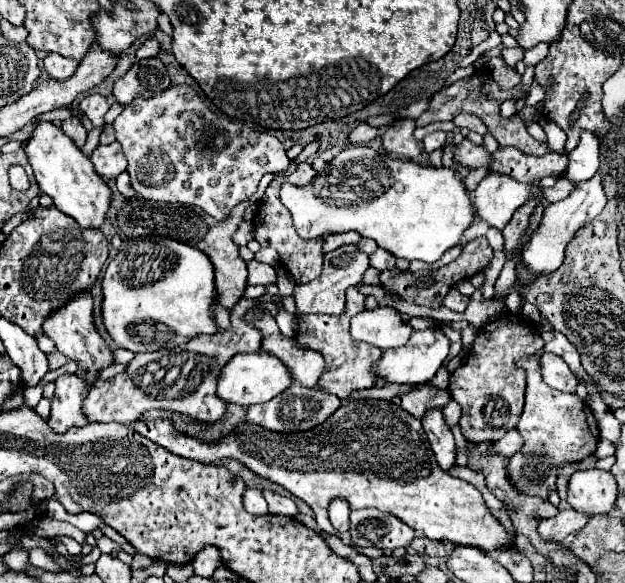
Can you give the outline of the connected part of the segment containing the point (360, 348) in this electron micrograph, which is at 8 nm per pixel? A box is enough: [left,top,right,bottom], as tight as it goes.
[295,286,381,398]

